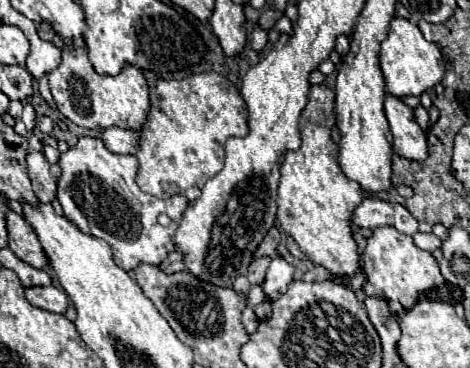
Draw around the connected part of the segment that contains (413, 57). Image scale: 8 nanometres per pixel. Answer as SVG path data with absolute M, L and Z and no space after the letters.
M393 17L389 23L387 39L381 43L381 71L387 83L387 91L395 97L415 95L419 97L423 91L435 87L443 73L445 73L445 61L435 43L425 41L419 27L403 17Z

